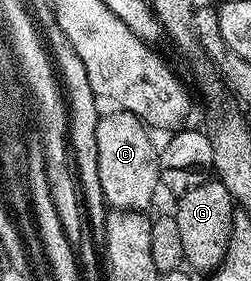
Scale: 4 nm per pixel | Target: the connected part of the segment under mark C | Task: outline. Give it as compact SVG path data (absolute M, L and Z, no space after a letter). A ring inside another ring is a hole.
M111 110L111 115L103 114L96 129L96 145L98 146L98 168L100 169L100 189L104 189L104 197L111 208L118 213L142 213L160 191L160 172L158 169L159 148L150 140L151 132L141 119L137 119L131 111Z

